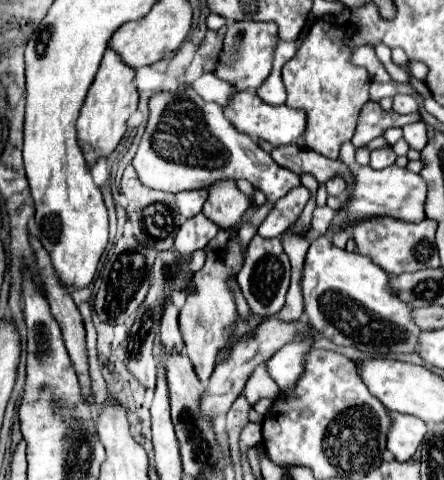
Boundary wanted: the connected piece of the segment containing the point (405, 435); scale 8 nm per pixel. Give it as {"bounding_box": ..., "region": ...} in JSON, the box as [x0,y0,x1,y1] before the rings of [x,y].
{"bounding_box":[388,412,428,462],"region":[[[390,412],[390,416],[394,420],[394,426],[388,434],[388,450],[398,462],[408,462],[420,448],[428,426],[414,416],[404,416],[398,412]]]}

